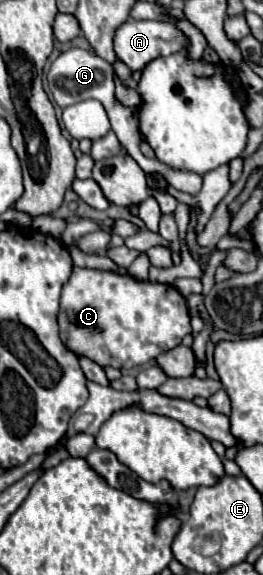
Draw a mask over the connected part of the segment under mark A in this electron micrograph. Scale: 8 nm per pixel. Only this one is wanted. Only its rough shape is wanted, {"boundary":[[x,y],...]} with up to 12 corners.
{"boundary":[[129,19],[115,53],[133,71],[189,49],[171,21]]}

